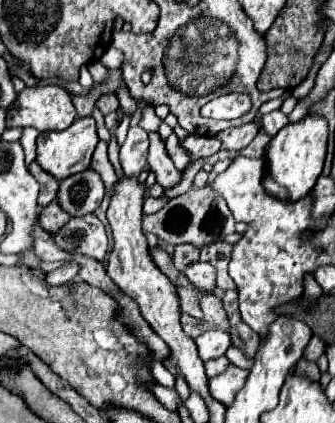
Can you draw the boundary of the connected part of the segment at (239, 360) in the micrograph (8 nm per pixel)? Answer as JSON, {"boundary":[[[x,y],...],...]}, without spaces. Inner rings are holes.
{"boundary":[[[229,348],[227,352],[225,352],[225,356],[231,360],[231,364],[235,364],[235,366],[239,366],[239,368],[251,368],[251,364],[253,364],[253,360],[247,360],[245,356],[243,356],[243,352],[241,350],[237,350],[237,348]]]}

